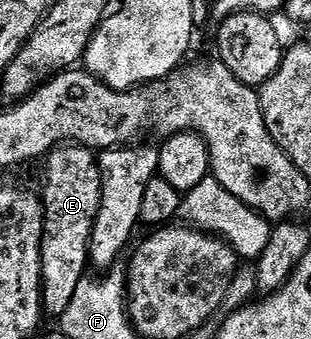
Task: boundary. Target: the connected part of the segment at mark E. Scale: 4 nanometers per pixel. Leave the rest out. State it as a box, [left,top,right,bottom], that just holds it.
[39,144,101,318]

